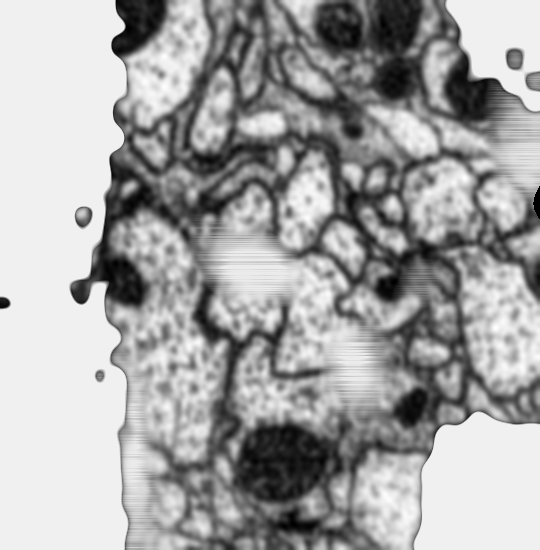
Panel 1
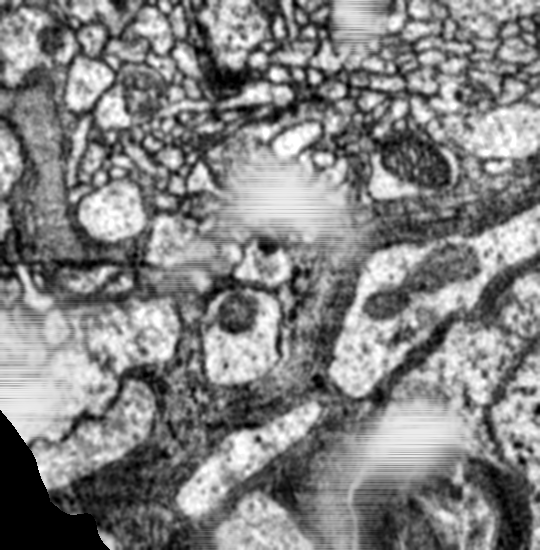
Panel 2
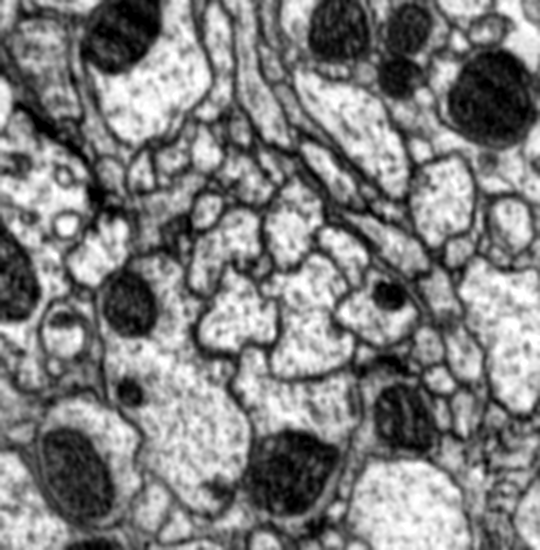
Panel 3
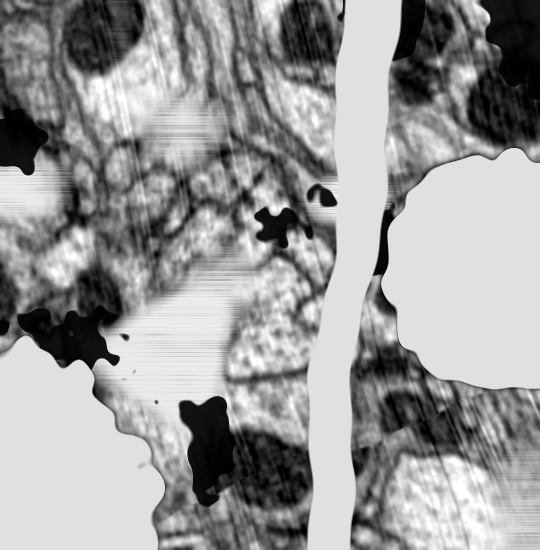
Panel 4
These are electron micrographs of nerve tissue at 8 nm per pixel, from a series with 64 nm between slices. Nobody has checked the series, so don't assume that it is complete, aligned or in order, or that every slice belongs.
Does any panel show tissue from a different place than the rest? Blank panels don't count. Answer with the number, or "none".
2

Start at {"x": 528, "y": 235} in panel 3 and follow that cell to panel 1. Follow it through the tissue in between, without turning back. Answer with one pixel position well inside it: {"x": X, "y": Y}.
{"x": 507, "y": 205}

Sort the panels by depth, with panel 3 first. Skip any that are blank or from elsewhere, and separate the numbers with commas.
3, 4, 1

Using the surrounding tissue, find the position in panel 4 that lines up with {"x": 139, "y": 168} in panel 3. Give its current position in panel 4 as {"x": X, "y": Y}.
{"x": 113, "y": 171}

